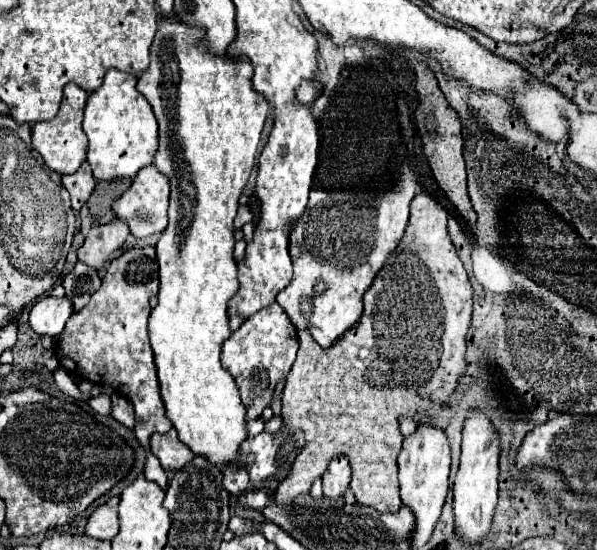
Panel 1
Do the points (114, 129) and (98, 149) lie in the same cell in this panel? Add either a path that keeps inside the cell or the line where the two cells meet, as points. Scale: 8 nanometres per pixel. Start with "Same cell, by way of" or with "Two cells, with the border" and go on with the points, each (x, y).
Same cell, by way of (108, 133)

